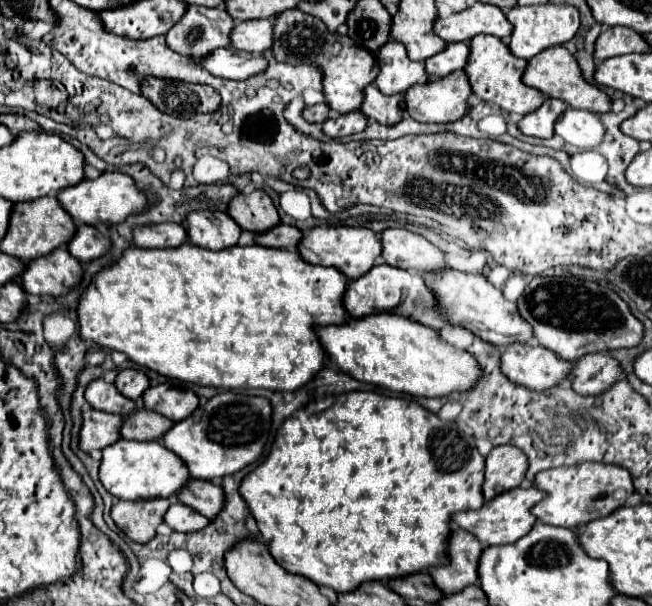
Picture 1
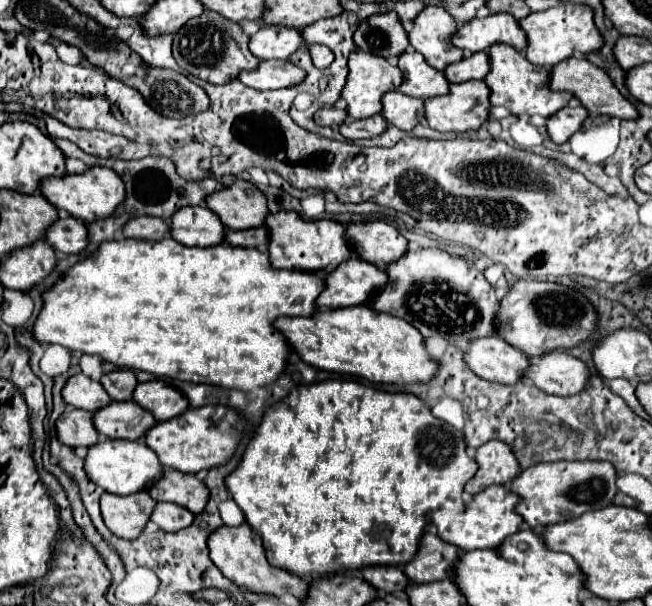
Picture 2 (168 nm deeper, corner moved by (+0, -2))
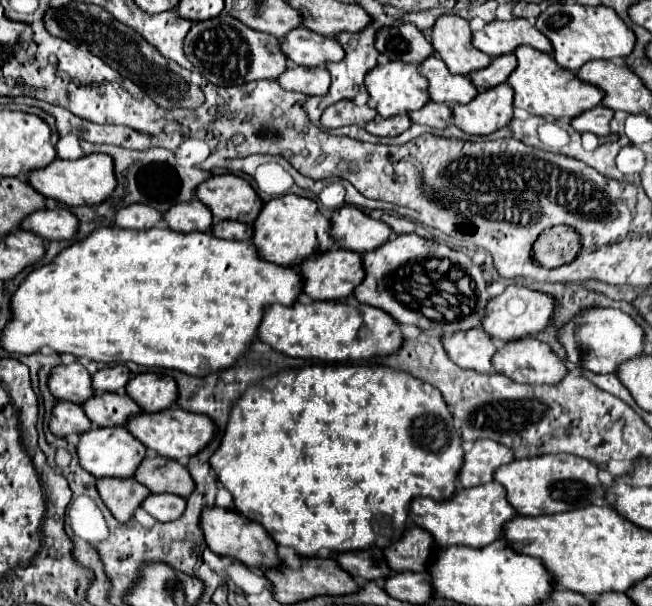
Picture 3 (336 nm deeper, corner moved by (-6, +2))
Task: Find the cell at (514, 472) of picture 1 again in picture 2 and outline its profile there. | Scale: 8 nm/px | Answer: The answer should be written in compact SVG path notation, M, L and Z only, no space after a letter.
M502 441L484 443L478 447L474 459L478 463L478 471L464 487L468 495L476 495L494 483L508 485L518 473L518 461L510 447Z

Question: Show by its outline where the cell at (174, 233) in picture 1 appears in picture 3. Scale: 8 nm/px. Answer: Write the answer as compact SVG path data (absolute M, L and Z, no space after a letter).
M128 205L118 209L116 225L122 229L152 229L162 223L162 213L148 207L148 205Z

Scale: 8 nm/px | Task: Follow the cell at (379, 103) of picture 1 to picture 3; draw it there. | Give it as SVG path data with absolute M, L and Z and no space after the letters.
M428 101L422 109L410 111L408 117L410 117L412 123L436 127L436 129L444 129L446 125L452 123L452 109L450 109L450 105L446 105L446 103Z

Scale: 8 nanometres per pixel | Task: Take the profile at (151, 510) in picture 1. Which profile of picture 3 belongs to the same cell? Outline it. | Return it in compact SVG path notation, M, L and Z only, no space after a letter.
M134 477L132 479L98 479L96 489L104 505L120 523L128 523L134 517L134 511L150 495L148 487L138 483Z

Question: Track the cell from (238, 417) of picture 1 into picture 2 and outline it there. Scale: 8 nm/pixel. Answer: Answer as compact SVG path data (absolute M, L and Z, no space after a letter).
M206 405L198 409L188 409L174 419L156 423L144 435L144 443L156 453L164 467L182 473L198 473L226 463L234 455L236 445L244 435L244 429L246 421L234 409L222 405Z

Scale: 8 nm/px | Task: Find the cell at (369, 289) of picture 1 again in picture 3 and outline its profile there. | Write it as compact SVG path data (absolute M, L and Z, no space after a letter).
M348 249L328 251L328 255L312 255L312 259L304 259L300 273L304 279L304 293L310 295L314 301L346 299L366 277L362 255Z

